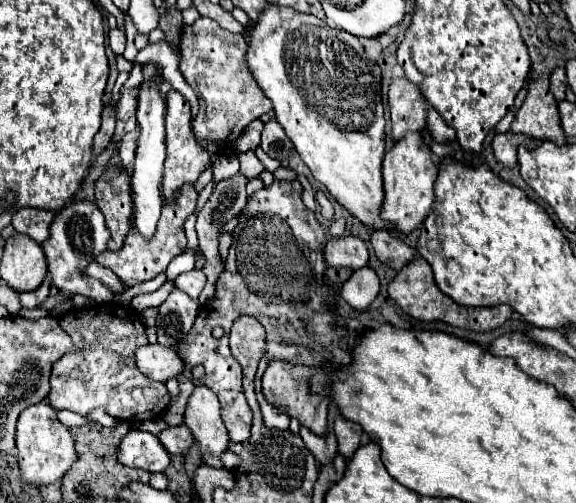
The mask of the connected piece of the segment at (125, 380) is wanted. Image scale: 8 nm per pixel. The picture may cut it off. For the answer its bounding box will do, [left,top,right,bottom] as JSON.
[48,303,170,421]

